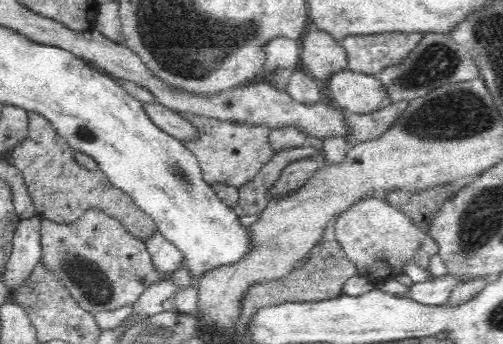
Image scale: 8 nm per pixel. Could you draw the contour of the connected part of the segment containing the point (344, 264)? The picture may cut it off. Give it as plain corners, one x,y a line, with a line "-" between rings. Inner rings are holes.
329,237
324,244
318,247
304,264
298,266
289,275
281,279
260,281
253,284
241,298
239,320
249,327
251,318
258,309
282,304
285,302
304,302
333,299
341,294
344,283
358,275
358,269
346,257
342,245
334,238

